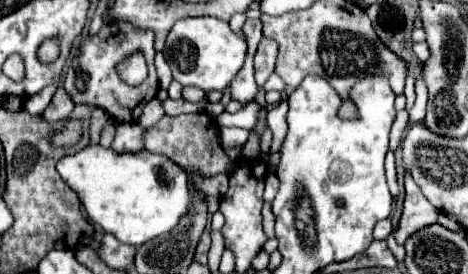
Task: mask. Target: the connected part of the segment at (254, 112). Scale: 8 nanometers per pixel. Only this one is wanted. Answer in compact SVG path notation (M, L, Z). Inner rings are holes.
M249 101L243 109L239 109L237 113L223 113L219 119L217 119L217 123L219 125L225 125L225 127L243 127L243 129L247 129L247 131L251 131L255 125L257 125L257 121L261 119L261 113L263 113L263 107L257 103L257 101Z

